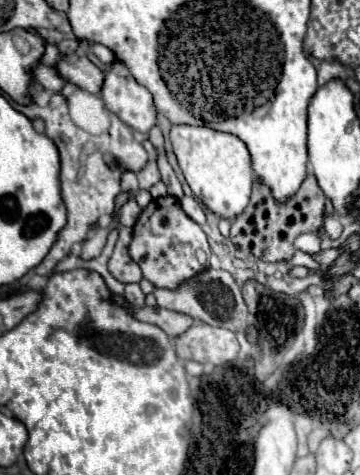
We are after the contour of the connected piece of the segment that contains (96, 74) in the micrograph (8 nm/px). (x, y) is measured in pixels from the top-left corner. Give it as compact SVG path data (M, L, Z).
M80 46L74 54L62 56L62 60L56 64L60 76L64 76L68 82L76 84L82 90L88 90L92 94L100 94L104 84L104 72L98 68L86 54L86 46Z

